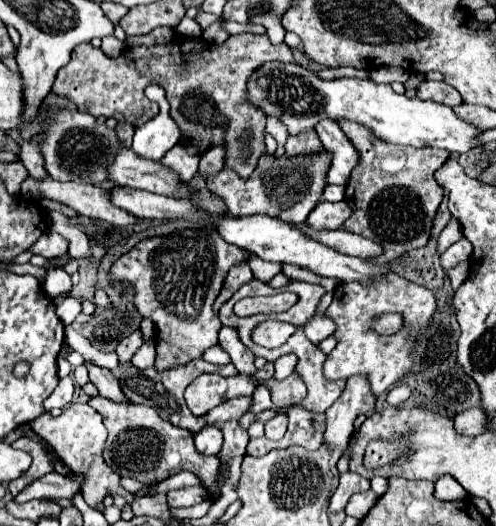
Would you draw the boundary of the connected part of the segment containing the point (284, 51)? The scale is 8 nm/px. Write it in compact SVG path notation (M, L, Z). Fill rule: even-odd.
M252 33L230 35L222 45L212 45L204 39L174 39L168 45L132 47L116 59L106 57L90 43L80 43L72 51L70 63L58 71L52 93L68 97L76 103L80 113L90 113L94 117L102 115L106 119L114 117L118 123L140 127L158 115L158 105L144 95L144 89L150 83L156 83L166 91L170 117L180 127L182 143L200 147L202 153L218 145L226 147L226 167L236 175L242 175L242 179L248 179L256 169L258 157L262 157L266 149L266 117L246 103L246 79L254 67L260 67L266 61L292 63L294 55L286 43L272 45L266 35ZM248 127L254 129L258 149L244 163L238 157L238 137Z

